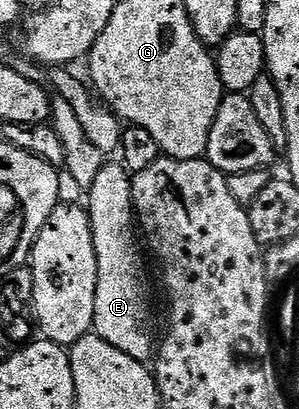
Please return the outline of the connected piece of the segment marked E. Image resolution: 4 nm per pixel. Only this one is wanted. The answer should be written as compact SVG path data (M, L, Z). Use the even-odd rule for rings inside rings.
M119 162L105 165L92 188L86 191L88 203L86 210L90 217L92 236L94 237L94 253L98 261L98 285L94 293L94 334L102 337L114 349L122 349L126 357L134 357L137 361L147 364L154 355L154 339L152 343L152 323L148 314L152 311L152 287L148 284L148 271L144 268L144 255L136 244L138 239L138 223L134 218L132 206L132 180L129 172Z

